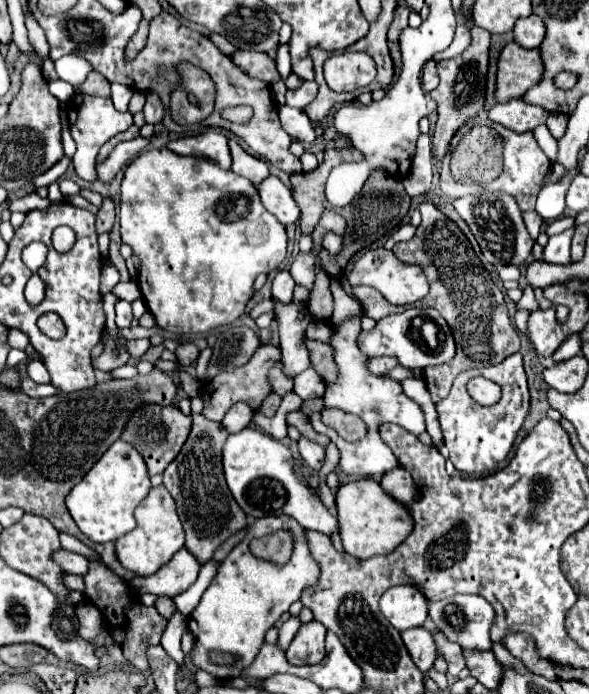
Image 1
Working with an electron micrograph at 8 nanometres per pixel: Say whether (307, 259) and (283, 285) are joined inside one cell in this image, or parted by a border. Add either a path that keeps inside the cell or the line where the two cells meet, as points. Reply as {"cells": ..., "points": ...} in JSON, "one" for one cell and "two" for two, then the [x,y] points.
{"cells":"two","points":[[287,267],[290,271],[291,277],[294,278],[294,280],[296,281],[296,285]]}

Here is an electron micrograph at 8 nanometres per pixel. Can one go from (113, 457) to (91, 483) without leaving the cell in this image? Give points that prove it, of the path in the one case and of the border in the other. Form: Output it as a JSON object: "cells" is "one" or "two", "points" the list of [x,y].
{"cells":"one","points":[[107,474]]}

